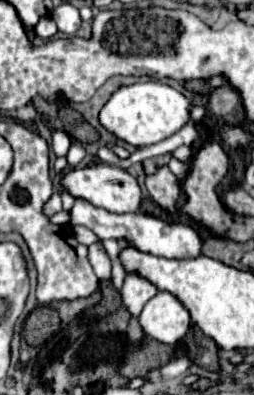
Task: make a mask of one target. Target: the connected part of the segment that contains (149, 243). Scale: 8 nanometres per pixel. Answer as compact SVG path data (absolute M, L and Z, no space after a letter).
M74 199L74 207L70 211L70 223L72 225L84 225L90 231L94 231L100 239L124 239L130 241L136 249L160 257L172 257L172 259L190 259L202 255L202 239L196 229L184 223L166 223L158 217L144 215L144 213L110 213L106 209L94 207L88 201Z

